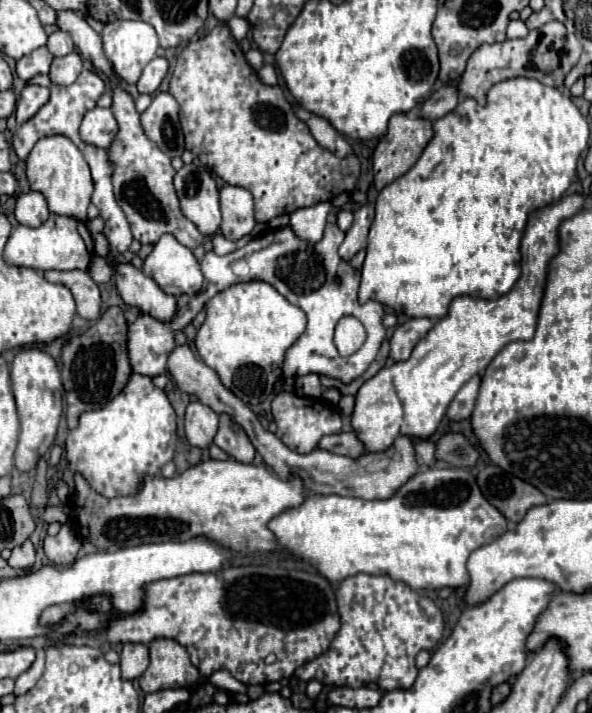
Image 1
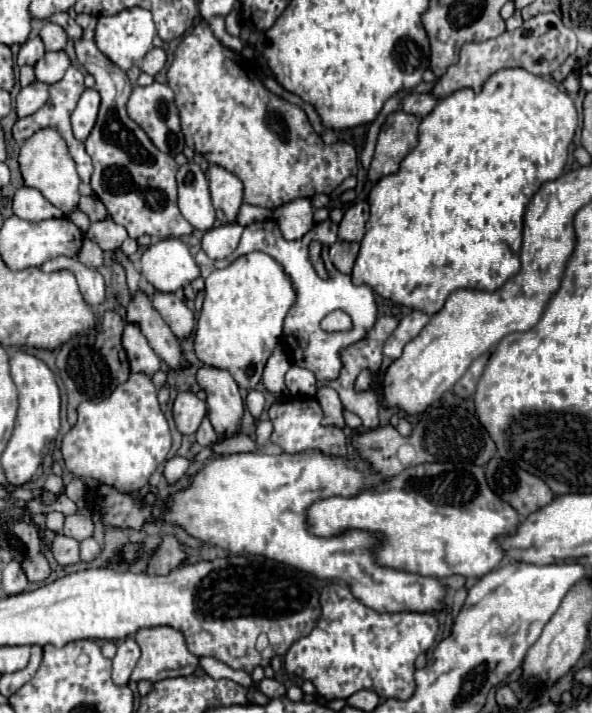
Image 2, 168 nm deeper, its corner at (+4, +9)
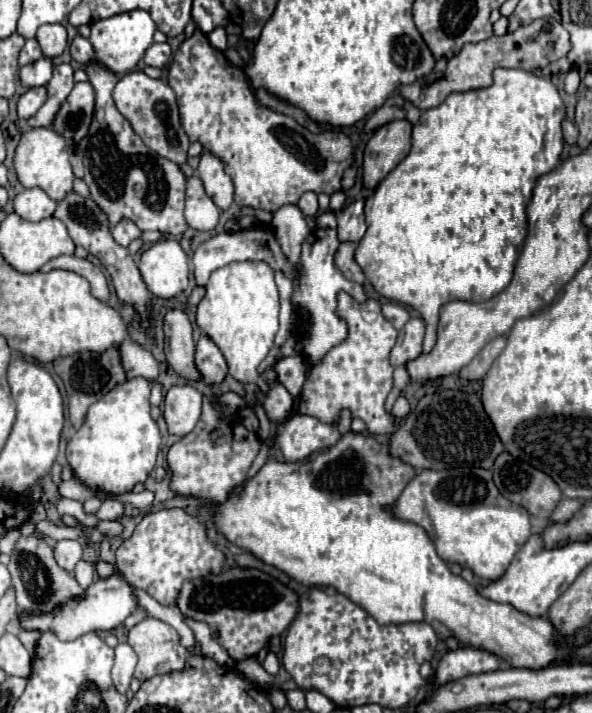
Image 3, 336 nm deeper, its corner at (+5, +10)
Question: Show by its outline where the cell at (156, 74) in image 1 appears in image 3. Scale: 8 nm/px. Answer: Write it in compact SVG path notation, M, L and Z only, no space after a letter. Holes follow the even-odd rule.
M154 43L144 55L144 63L152 65L152 67L164 67L168 61L170 61L170 45L168 43Z

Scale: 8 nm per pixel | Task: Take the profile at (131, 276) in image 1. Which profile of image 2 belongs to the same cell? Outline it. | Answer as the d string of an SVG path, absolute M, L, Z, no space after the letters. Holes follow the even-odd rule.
M155 292L149 294L153 308L161 314L161 318L169 324L169 328L175 332L179 340L187 338L195 328L195 316L187 308L181 292Z

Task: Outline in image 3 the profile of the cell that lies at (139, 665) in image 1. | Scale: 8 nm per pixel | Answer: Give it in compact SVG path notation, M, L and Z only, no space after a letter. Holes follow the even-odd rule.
M120 643L116 647L116 661L114 661L114 669L112 669L112 679L114 679L114 685L120 693L126 693L130 687L136 661L138 661L138 657L128 643Z

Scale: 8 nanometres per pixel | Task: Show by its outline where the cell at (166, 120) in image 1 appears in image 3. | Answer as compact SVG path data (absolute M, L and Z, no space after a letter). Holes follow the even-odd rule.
M130 71L126 73L114 87L112 93L118 111L128 119L132 129L142 137L142 141L160 157L170 159L178 165L186 163L188 157L188 137L180 125L178 119L178 105L176 105L176 95L172 87L160 79L152 79L144 75L142 71Z

